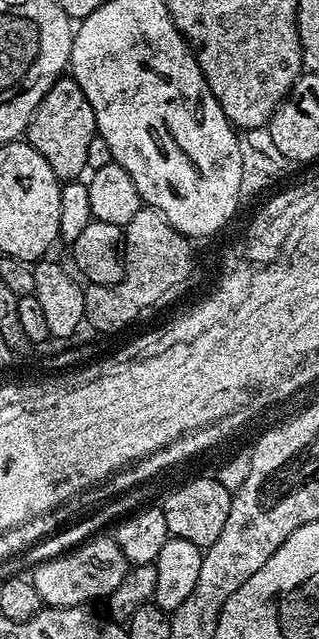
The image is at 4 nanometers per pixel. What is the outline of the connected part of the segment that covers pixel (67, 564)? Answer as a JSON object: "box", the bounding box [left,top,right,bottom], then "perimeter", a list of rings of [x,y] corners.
{"box":[29,535,129,609],"perimeter":[[[96,535],[58,557],[40,561],[30,570],[29,579],[33,587],[37,587],[37,595],[44,606],[52,609],[78,605],[87,607],[95,603],[91,601],[102,602],[110,593],[117,591],[129,566],[125,555],[121,555],[121,547],[117,547],[114,536],[103,536]]]}

